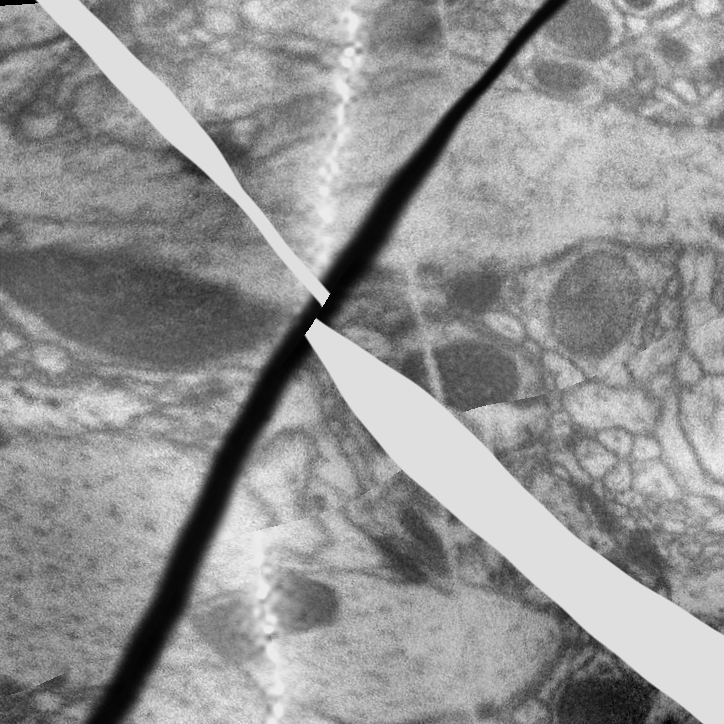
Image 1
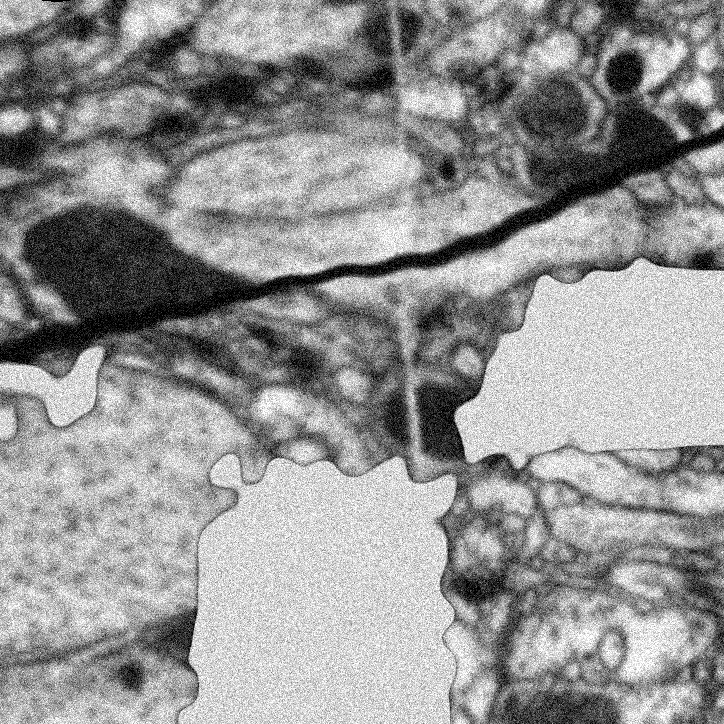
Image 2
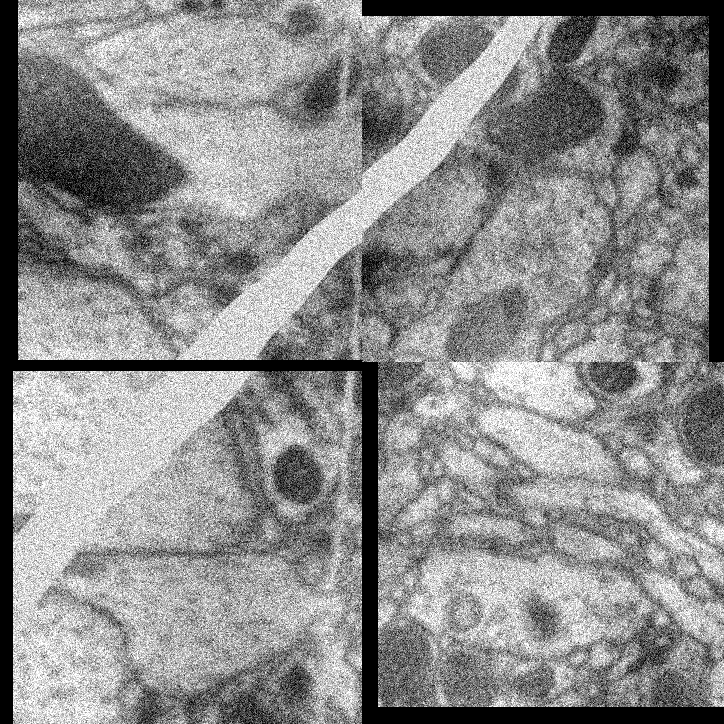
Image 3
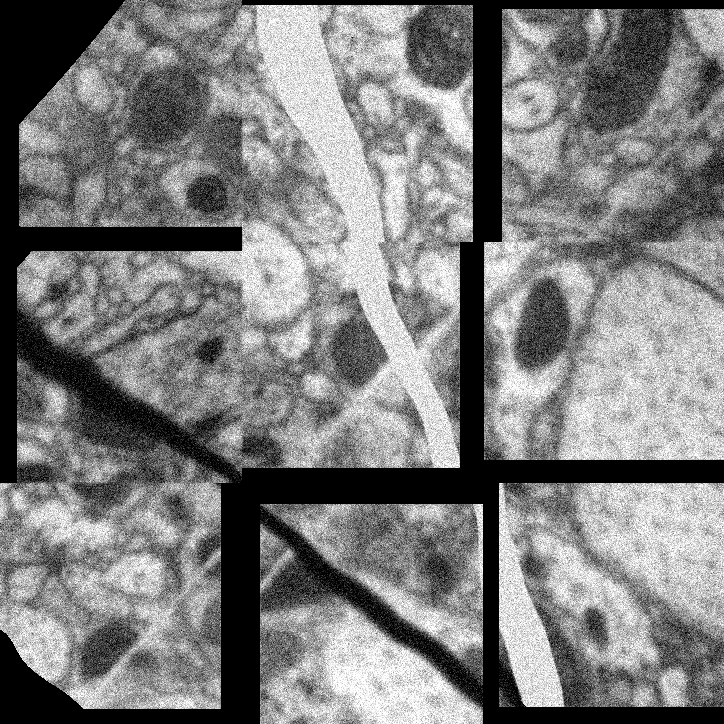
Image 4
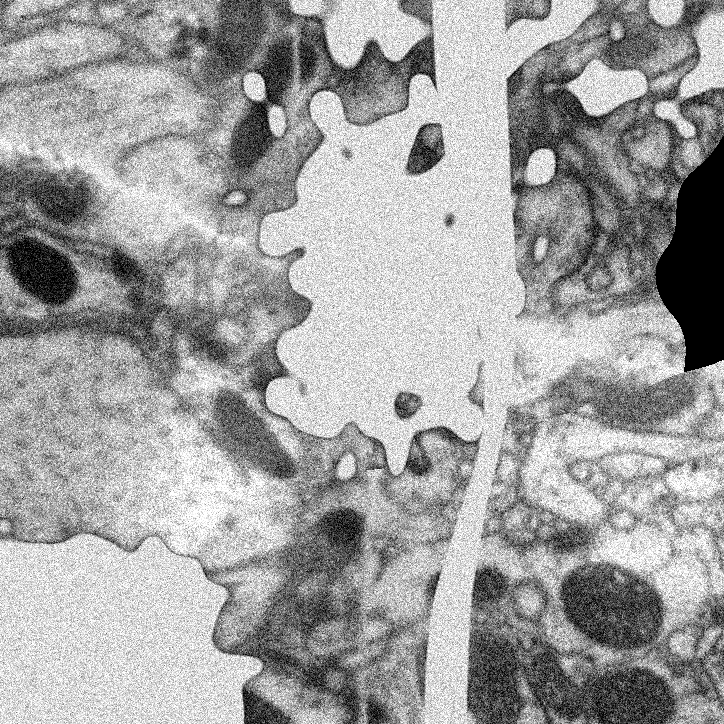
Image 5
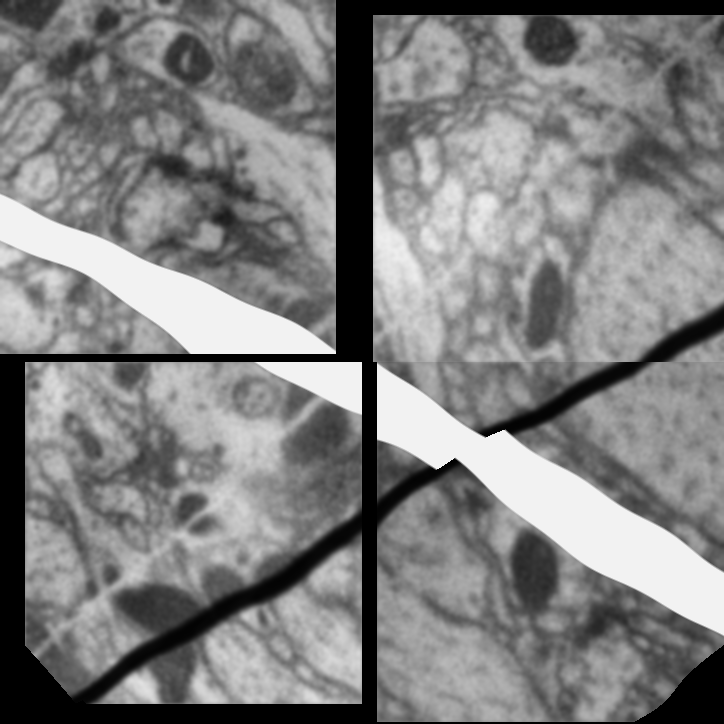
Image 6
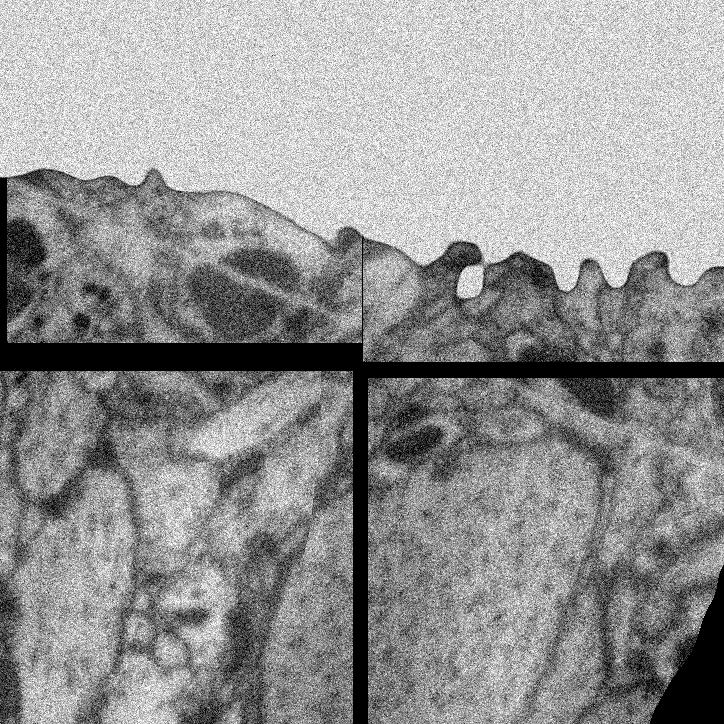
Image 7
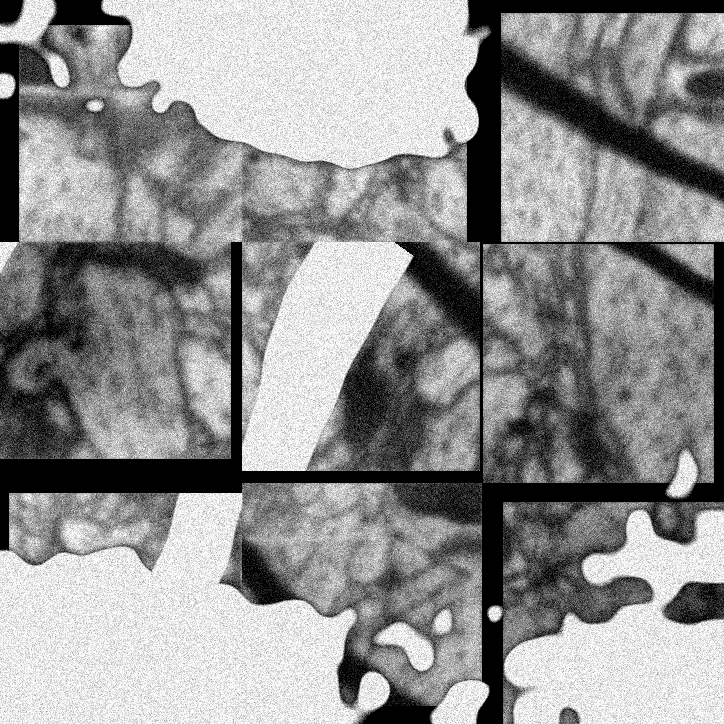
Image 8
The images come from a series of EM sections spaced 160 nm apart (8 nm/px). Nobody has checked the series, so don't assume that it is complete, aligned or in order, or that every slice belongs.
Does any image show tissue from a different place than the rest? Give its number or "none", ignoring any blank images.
none

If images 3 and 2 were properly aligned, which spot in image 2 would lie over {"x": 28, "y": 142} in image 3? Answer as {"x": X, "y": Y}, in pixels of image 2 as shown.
{"x": 105, "y": 302}

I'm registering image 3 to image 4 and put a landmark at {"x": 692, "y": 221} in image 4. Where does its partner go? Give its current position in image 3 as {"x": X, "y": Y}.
{"x": 264, "y": 630}

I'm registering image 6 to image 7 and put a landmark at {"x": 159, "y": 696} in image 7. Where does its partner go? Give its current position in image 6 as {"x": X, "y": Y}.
{"x": 597, "y": 640}

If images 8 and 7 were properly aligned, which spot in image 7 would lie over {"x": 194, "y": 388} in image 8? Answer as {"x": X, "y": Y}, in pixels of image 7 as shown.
{"x": 123, "y": 681}

